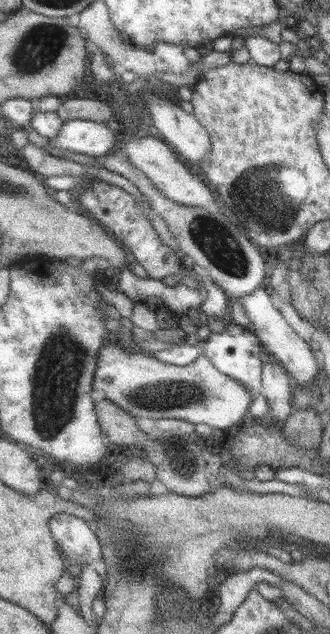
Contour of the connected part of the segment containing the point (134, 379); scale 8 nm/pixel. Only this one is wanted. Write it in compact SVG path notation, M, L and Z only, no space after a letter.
M110 338L104 349L99 352L99 367L96 371L94 390L102 390L105 397L137 417L148 417L154 420L184 419L195 425L206 423L217 429L229 429L241 420L247 419L251 403L255 398L247 386L219 371L209 357L201 355L187 366L170 365L155 356L149 357L141 352L131 353L127 349L123 349L113 338Z

